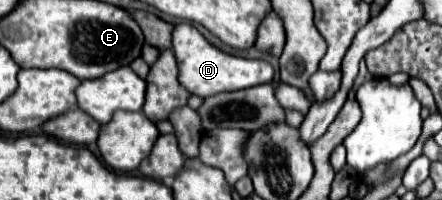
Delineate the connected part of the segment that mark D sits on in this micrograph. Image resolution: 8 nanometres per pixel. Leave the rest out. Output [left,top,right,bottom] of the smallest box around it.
[172,24,274,98]

